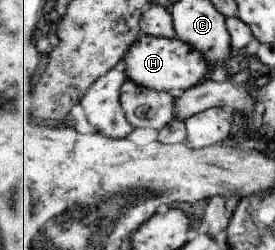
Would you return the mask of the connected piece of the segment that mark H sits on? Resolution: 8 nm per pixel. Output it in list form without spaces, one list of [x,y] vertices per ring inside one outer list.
[[[144,34],[131,48],[123,63],[126,65],[128,79],[132,79],[136,84],[175,95],[183,94],[189,91],[189,88],[204,83],[212,72],[212,66],[204,53],[192,45],[177,38],[169,39]]]

